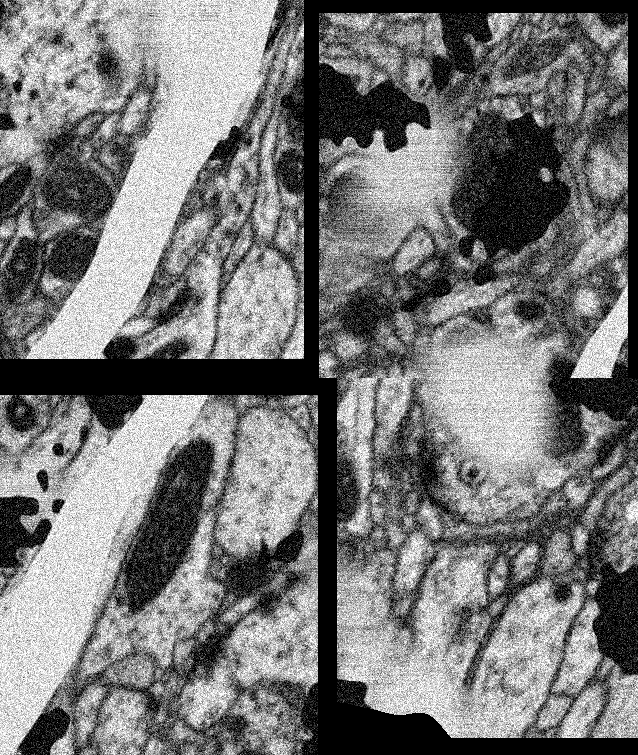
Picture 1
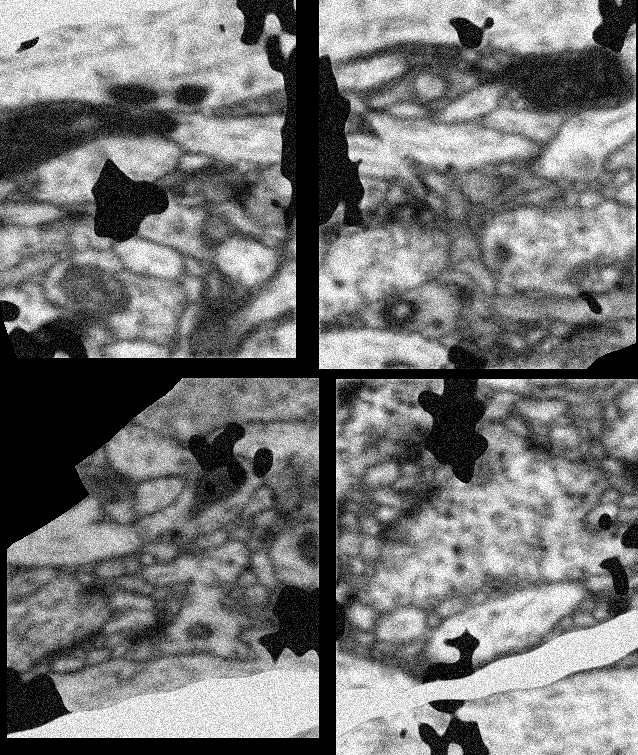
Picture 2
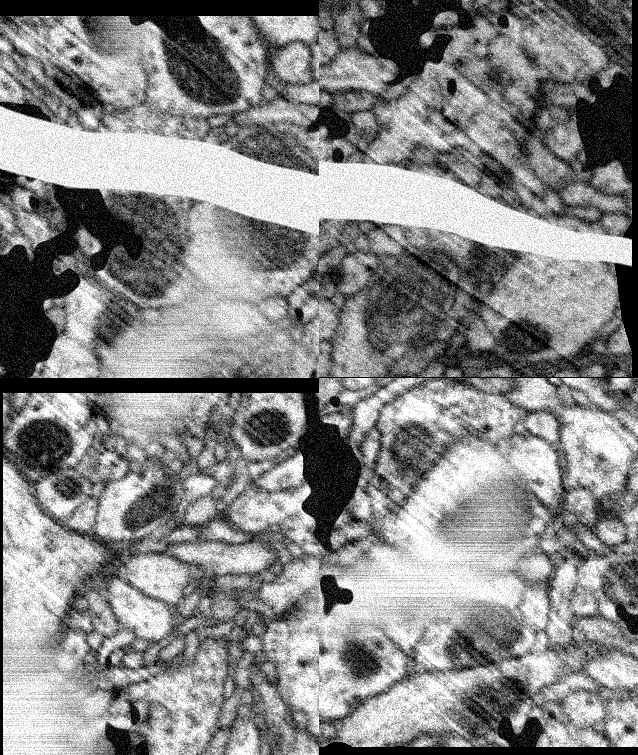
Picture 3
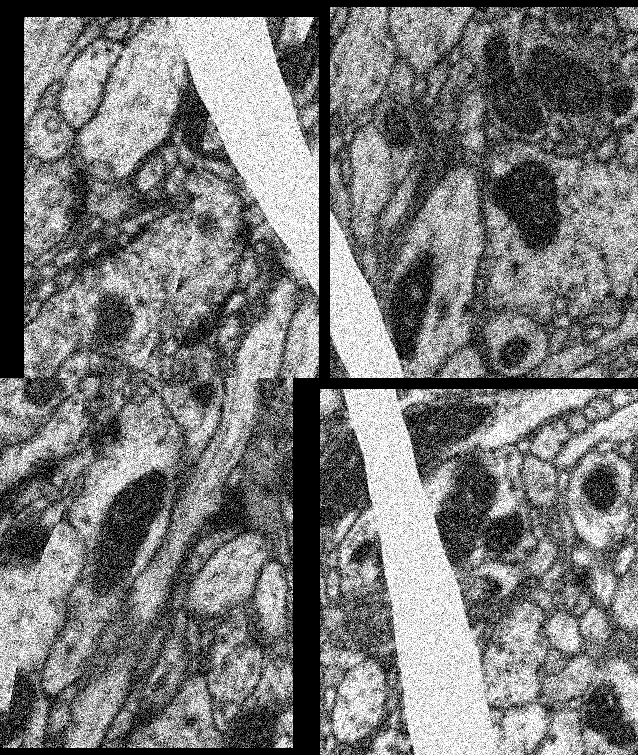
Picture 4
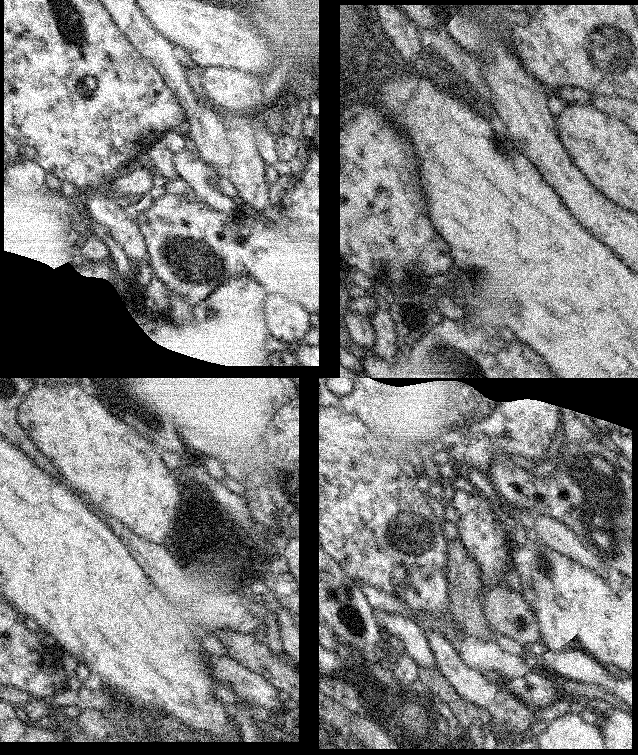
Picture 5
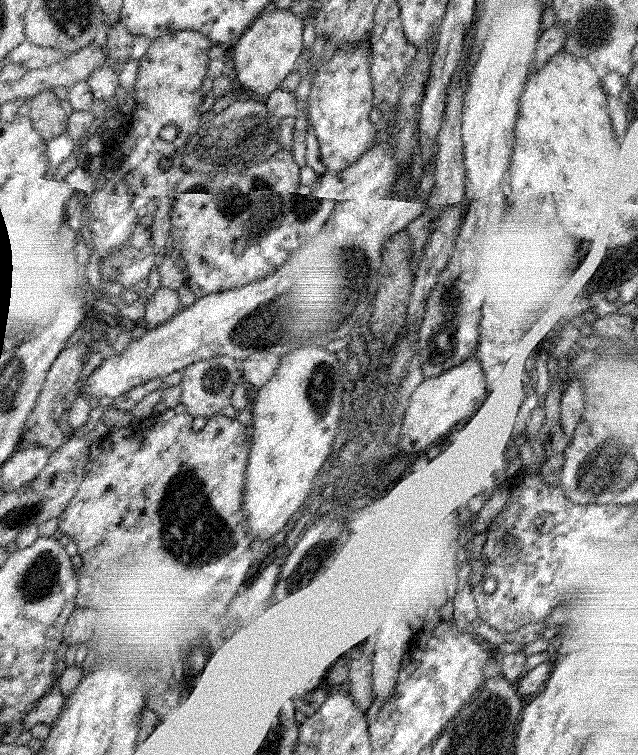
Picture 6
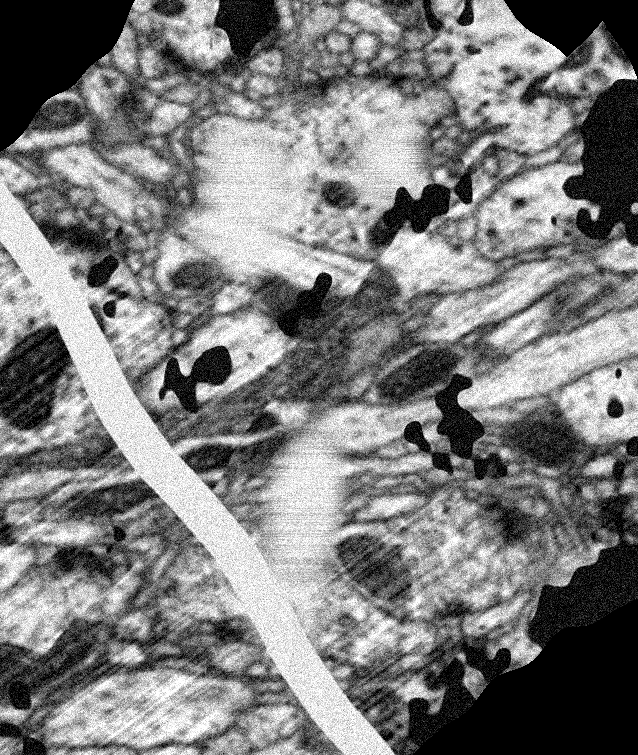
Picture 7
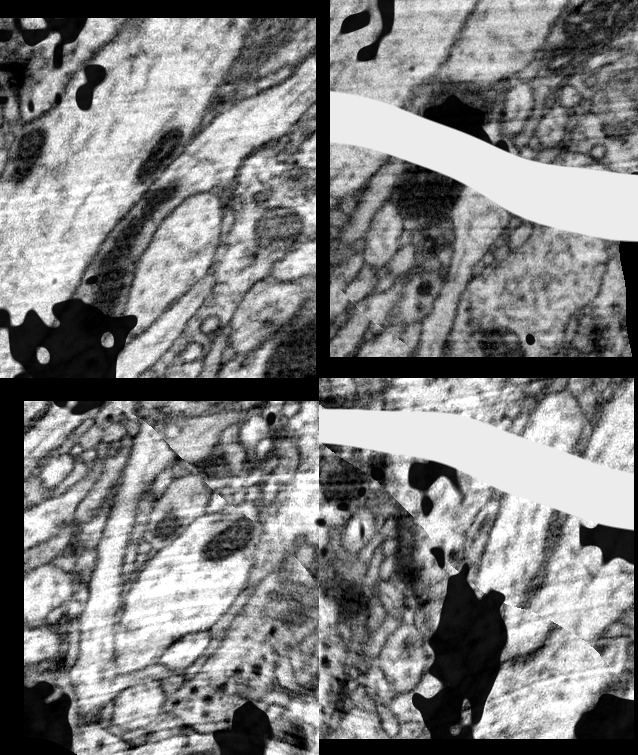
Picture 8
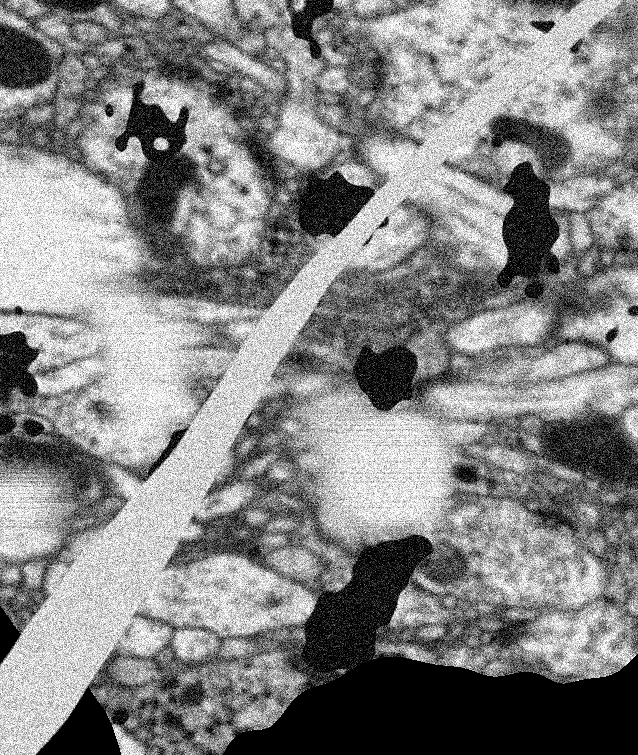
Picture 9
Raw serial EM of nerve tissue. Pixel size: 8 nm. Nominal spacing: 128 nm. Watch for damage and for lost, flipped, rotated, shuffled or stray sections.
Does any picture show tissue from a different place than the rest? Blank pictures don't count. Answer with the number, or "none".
3

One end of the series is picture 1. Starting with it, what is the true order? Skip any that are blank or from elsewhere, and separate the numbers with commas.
1, 4, 6, 7, 9, 5, 8, 2

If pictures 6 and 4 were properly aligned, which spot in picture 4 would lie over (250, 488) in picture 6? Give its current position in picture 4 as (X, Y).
(465, 251)

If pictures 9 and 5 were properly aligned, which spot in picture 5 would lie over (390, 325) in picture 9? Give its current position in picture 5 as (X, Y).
(282, 734)

